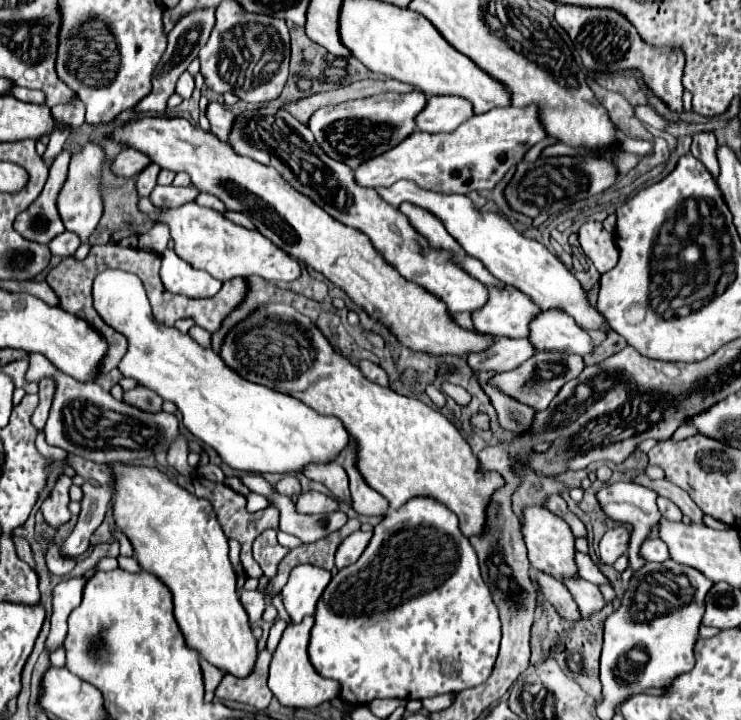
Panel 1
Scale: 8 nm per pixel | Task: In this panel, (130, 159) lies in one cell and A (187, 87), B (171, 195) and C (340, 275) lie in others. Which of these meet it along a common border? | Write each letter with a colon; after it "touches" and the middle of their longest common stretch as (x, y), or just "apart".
A: apart
B: apart
C: touches (141, 150)

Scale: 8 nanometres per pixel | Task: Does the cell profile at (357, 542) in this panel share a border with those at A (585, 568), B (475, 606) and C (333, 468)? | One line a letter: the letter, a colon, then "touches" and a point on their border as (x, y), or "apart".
A: apart
B: touches (361, 554)
C: apart

